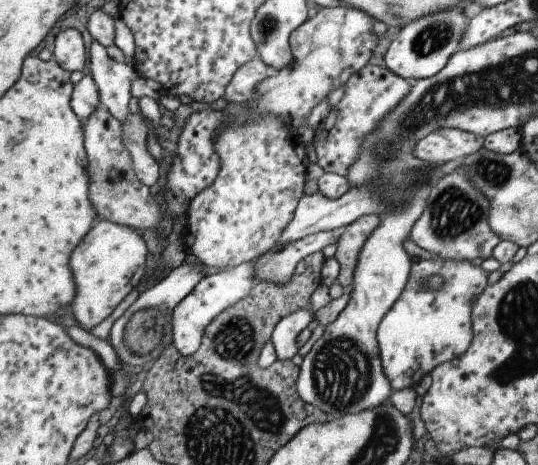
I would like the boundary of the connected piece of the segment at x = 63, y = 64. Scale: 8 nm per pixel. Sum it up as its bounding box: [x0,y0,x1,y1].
[52,29,85,73]

